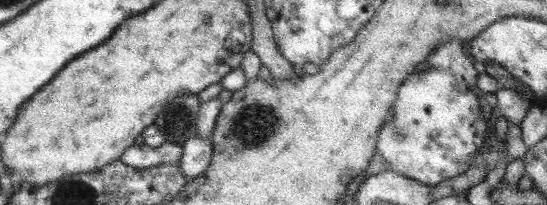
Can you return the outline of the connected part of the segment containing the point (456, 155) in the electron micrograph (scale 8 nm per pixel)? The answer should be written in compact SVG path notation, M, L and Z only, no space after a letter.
M456 39L440 43L427 59L427 65L430 65L427 70L407 75L405 82L399 86L395 114L383 122L376 137L375 153L386 162L387 169L425 185L439 185L440 181L465 172L469 159L479 151L484 142L485 119L479 113L475 95L467 91L467 85L476 86L479 73L475 72L471 60L463 54L461 44L468 47L467 42Z

